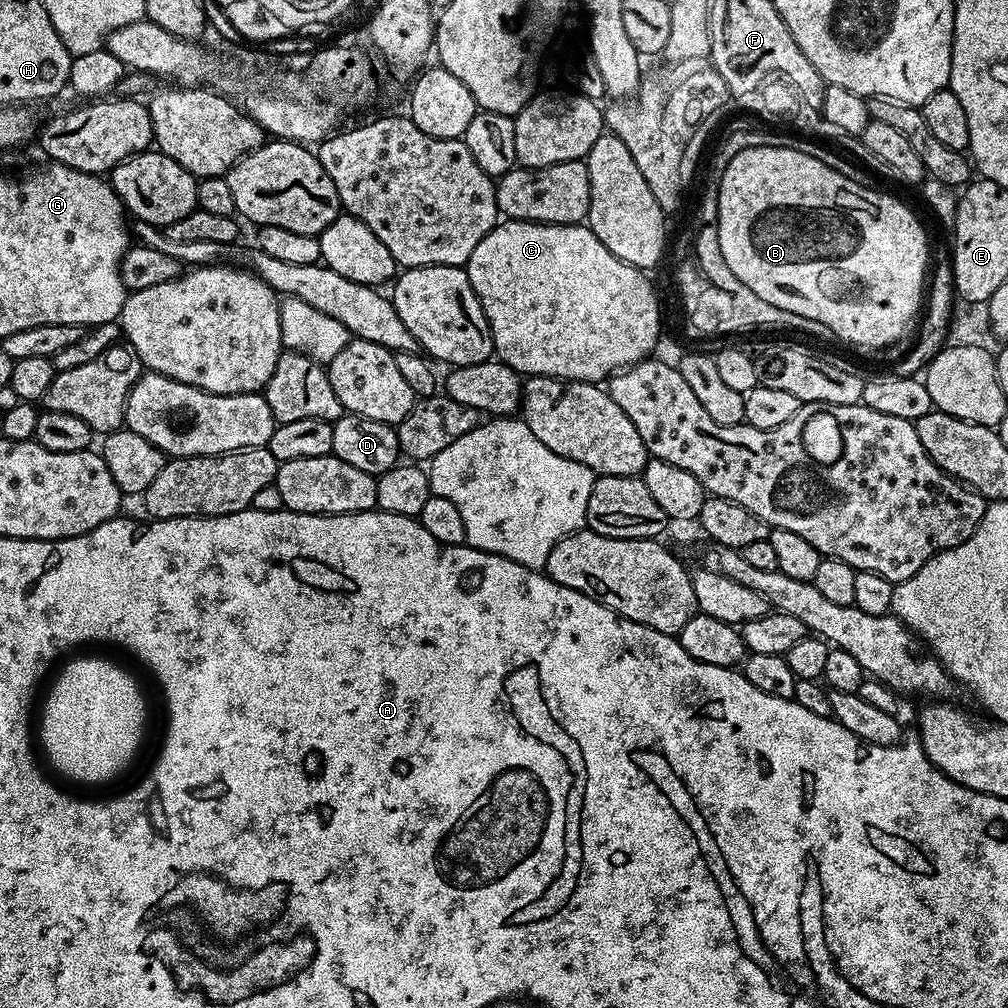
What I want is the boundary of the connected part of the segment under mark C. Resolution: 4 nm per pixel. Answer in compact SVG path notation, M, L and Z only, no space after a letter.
M505 219L497 223L495 228L474 246L474 254L470 254L466 265L466 271L470 278L470 286L482 306L482 310L488 319L488 325L492 331L492 347L495 355L503 363L510 365L521 377L529 376L553 376L559 380L585 380L587 384L600 384L607 381L613 374L631 368L640 360L649 359L660 340L660 304L656 301L656 292L652 284L647 280L641 269L622 262L594 234L587 223L579 224L535 224L529 220Z

